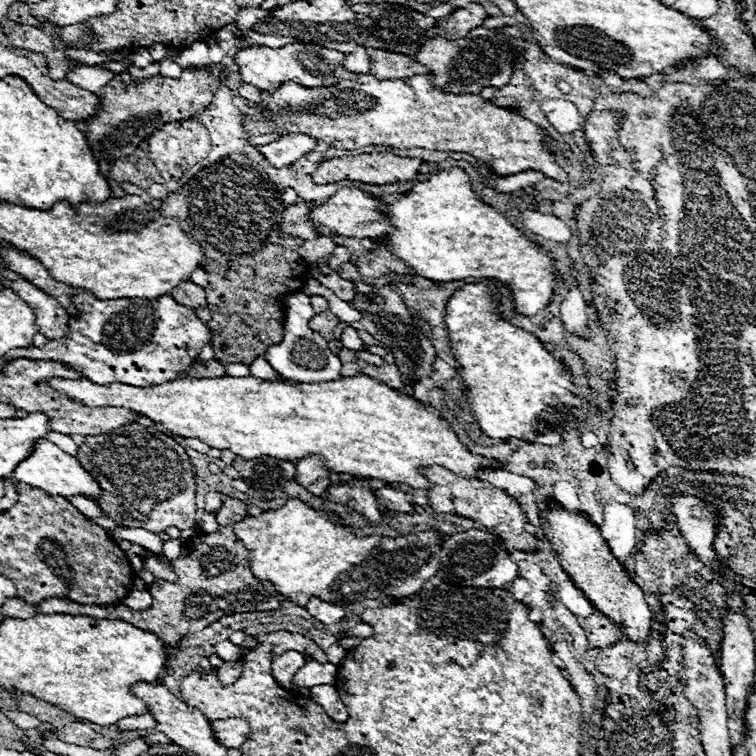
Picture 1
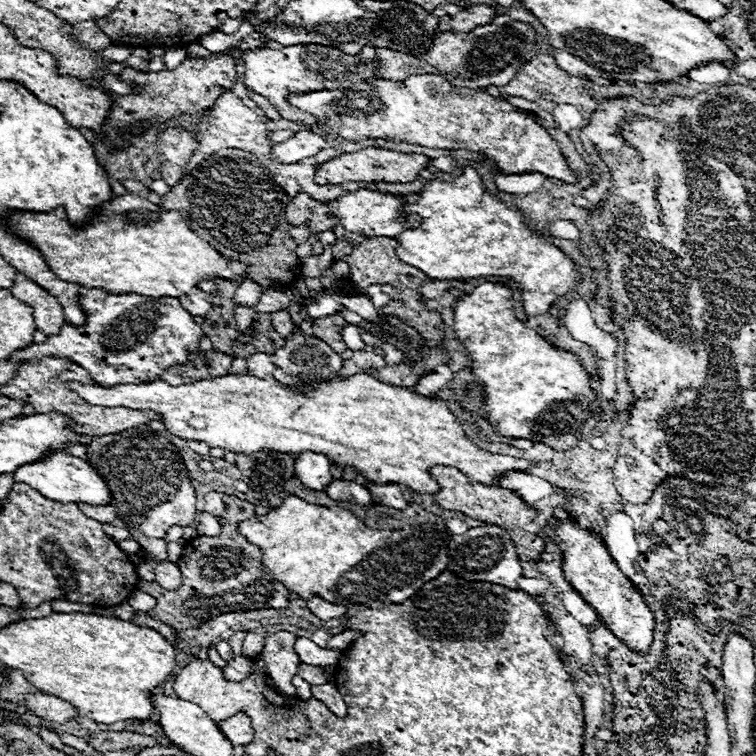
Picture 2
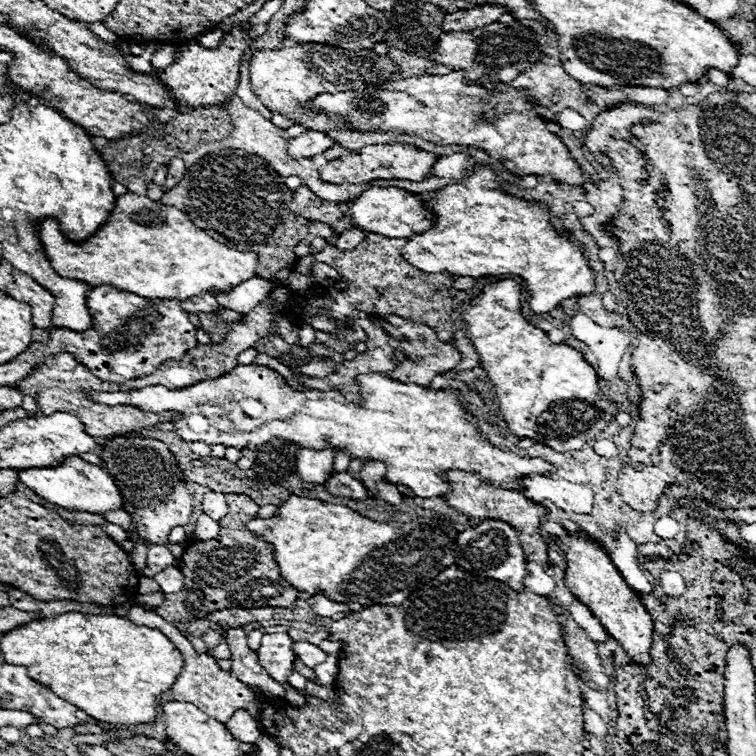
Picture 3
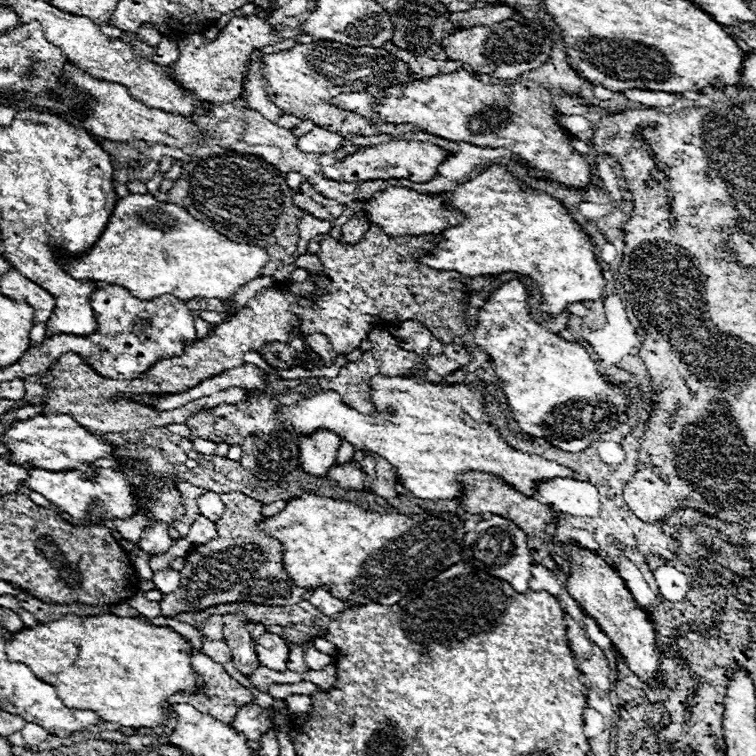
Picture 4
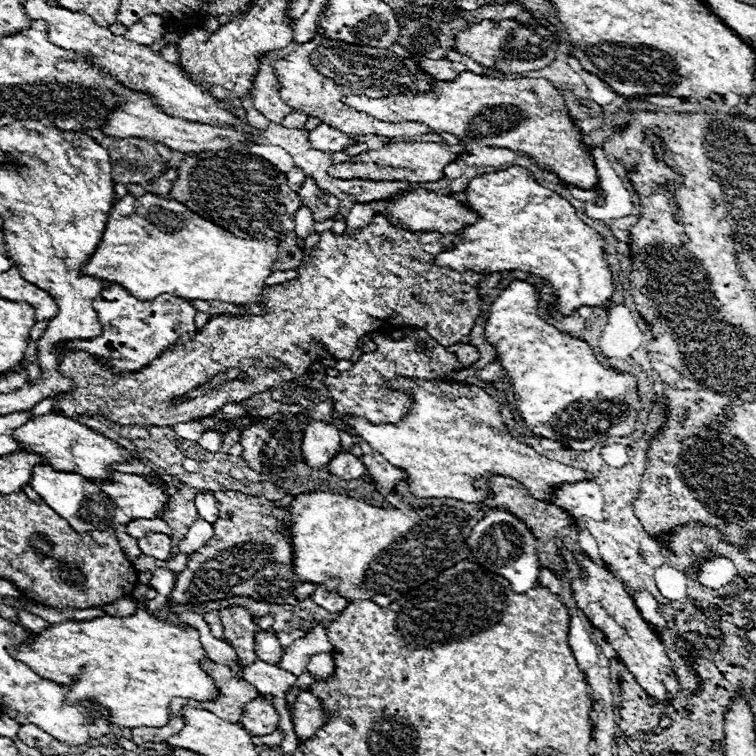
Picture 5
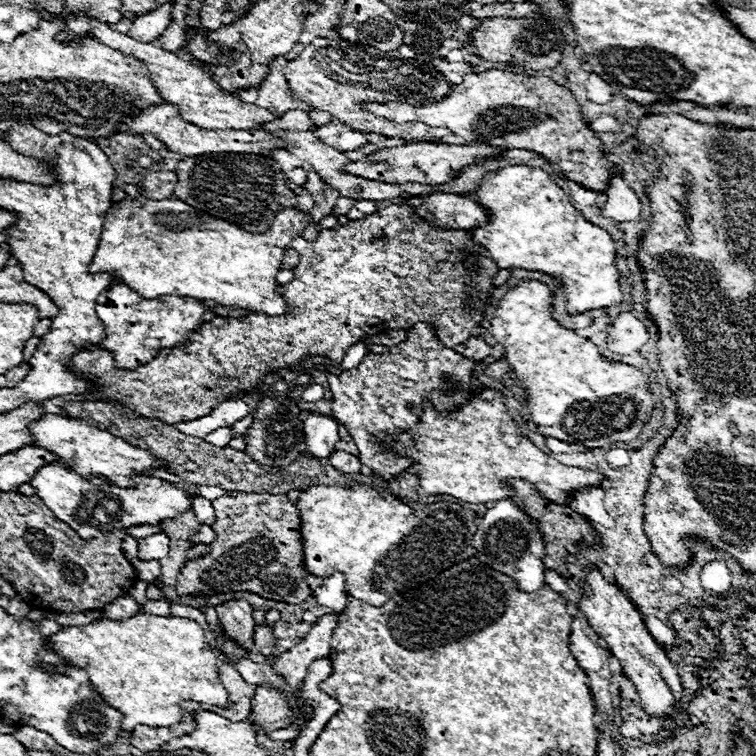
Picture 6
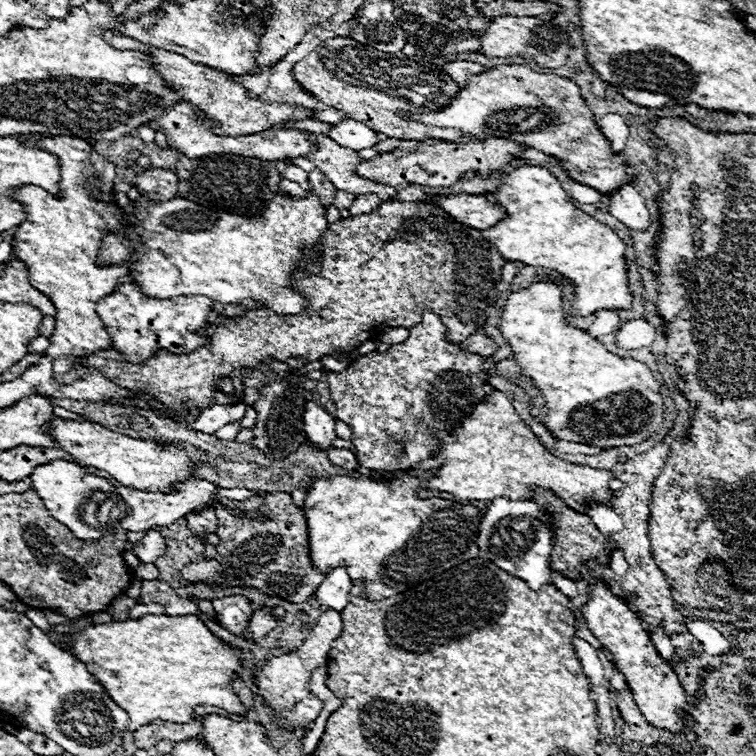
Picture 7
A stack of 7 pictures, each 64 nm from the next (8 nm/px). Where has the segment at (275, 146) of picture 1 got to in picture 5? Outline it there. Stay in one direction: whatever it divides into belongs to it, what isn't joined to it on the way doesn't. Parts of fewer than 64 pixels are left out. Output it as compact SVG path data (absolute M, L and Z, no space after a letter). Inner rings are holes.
M320 124L310 132L310 144L318 150L328 150L328 152L342 152L348 146L356 144L356 140L328 124Z

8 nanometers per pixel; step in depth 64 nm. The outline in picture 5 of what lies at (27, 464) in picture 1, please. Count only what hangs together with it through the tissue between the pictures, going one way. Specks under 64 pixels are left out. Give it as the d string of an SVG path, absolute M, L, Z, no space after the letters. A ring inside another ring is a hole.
M36 466L34 472L32 472L32 480L28 482L36 492L38 496L60 516L64 518L74 530L86 534L86 532L92 532L92 530L106 530L106 528L116 528L116 526L126 526L128 522L132 520L140 520L140 518L158 518L158 514L166 512L168 510L168 502L170 502L170 492L164 490L160 484L156 482L148 482L146 478L142 476L136 476L136 474L114 474L116 482L112 480L88 480L88 478L82 478L80 474L74 474L74 472L58 472L50 466Z

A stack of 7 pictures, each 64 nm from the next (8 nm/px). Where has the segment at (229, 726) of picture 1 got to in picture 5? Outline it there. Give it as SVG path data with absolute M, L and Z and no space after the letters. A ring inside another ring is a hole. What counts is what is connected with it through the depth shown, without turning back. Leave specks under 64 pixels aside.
M258 694L252 702L246 704L244 718L240 724L252 734L252 736L264 736L278 728L280 714L274 708L274 700L262 698L264 694Z

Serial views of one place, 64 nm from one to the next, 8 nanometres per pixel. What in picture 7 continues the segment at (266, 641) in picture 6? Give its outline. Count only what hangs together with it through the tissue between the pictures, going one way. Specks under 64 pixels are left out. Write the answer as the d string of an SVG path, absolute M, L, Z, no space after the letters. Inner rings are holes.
M258 608L252 612L248 632L252 638L262 638L276 626L276 622L278 622L278 618L272 614L270 608Z

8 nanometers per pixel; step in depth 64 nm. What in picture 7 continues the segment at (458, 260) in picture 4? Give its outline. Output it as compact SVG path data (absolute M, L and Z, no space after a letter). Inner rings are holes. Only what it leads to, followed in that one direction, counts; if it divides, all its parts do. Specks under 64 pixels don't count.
M520 166L502 174L502 184L490 196L508 210L508 216L496 226L482 230L484 240L496 246L504 260L546 266L568 276L576 284L572 314L590 316L598 310L632 308L634 296L628 288L626 244L610 226L576 208L552 172L540 166Z

